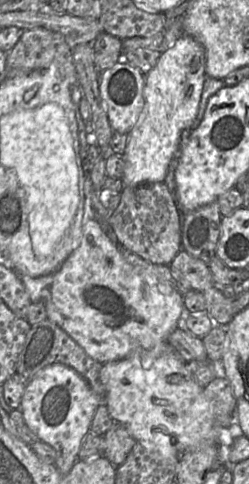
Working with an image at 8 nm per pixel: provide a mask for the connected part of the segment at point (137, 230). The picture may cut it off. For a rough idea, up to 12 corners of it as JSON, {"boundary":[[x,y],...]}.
{"boundary":[[164,182],[124,187],[109,223],[126,249],[169,265],[181,210]]}

